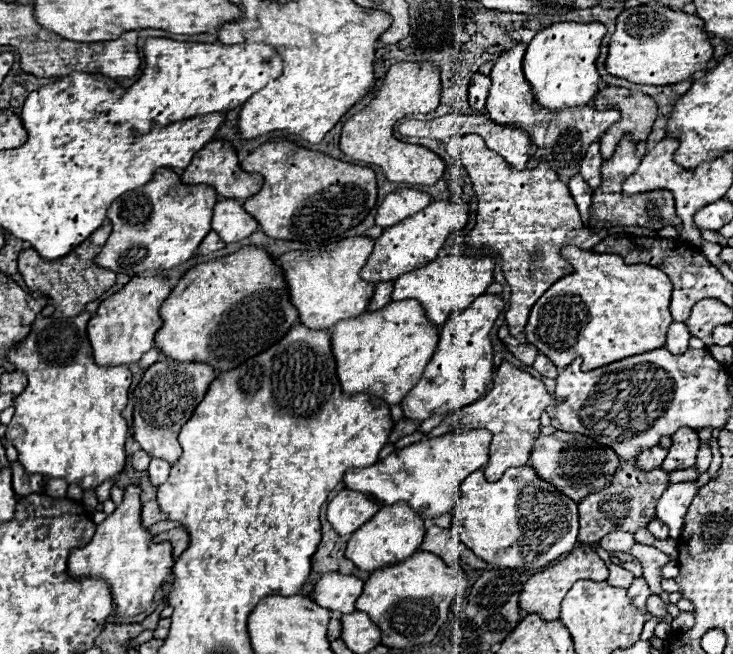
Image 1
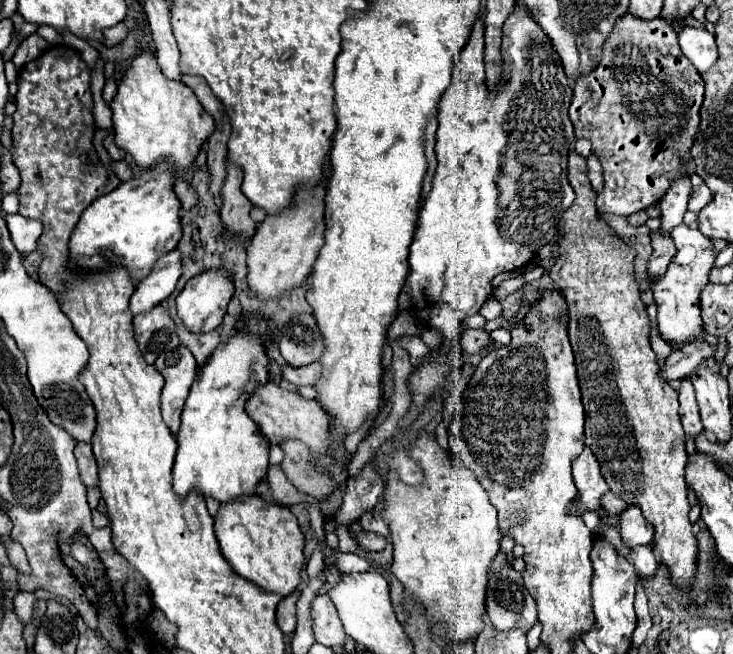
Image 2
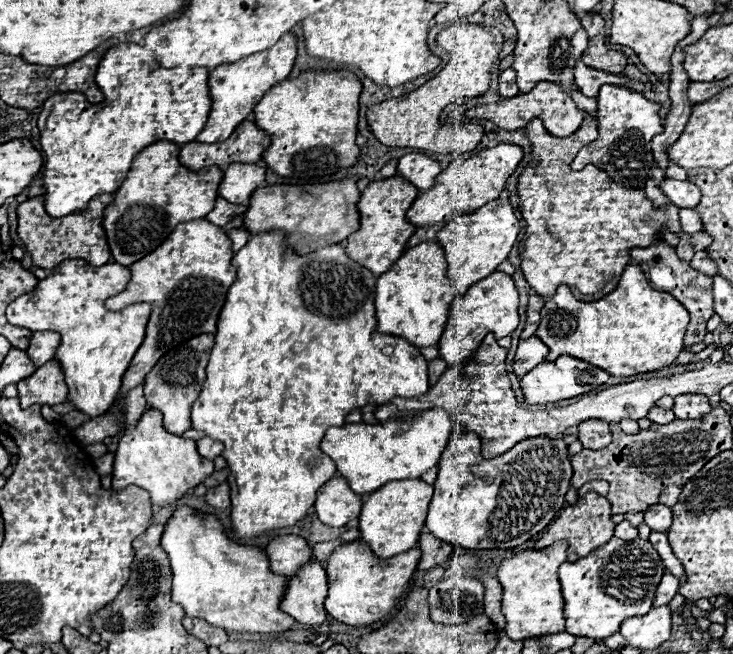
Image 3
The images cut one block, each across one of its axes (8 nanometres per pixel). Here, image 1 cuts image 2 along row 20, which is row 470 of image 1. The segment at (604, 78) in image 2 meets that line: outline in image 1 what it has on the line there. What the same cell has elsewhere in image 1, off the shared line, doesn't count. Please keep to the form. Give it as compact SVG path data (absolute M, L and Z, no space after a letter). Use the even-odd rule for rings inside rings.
M622 462L612 478L612 482L602 488L600 492L588 494L578 502L578 516L580 516L580 544L596 544L602 536L622 530L622 532L638 532L656 516L656 502L668 486L668 476L662 466L652 470L642 470L634 462Z

